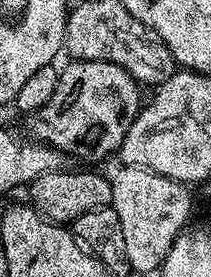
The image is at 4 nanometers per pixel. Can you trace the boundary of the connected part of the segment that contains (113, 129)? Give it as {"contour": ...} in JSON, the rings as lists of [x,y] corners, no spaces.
{"contour":[[[75,59],[67,62],[65,67],[58,72],[58,80],[56,81],[56,93],[52,93],[52,97],[48,101],[48,105],[44,105],[38,111],[33,112],[29,116],[30,119],[26,123],[25,130],[29,132],[33,138],[37,139],[39,143],[47,143],[50,147],[55,147],[57,151],[65,151],[67,156],[73,157],[74,155],[78,159],[106,159],[109,155],[113,156],[117,152],[118,148],[122,146],[124,137],[128,133],[128,129],[132,129],[132,121],[136,121],[140,108],[144,103],[144,95],[138,92],[140,87],[139,80],[135,79],[134,76],[129,75],[124,68],[115,63],[109,63],[108,61],[84,61],[83,59]]]}

